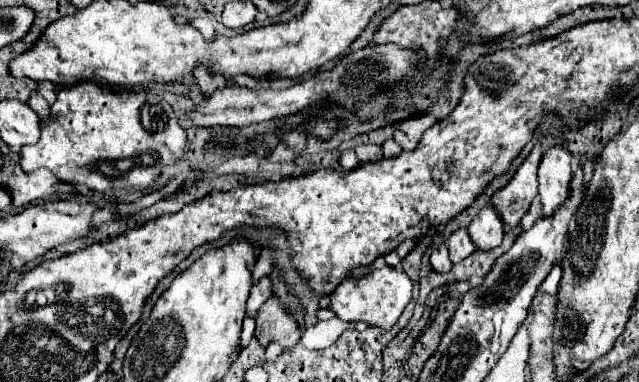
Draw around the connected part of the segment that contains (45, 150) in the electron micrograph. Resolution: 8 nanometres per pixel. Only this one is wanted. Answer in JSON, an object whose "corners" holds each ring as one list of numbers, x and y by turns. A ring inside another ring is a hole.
{"corners":[[82,82,62,88,56,96,56,102,50,106,50,118,44,118,40,128,40,140,34,146,24,146,20,152,22,170,32,172,36,168,48,168,62,182,80,182,96,192,108,192,112,188,150,188,164,166,174,164,184,156,184,146,188,142,186,130,178,126,176,114,164,98,148,92,112,92,104,90,98,82]]}

